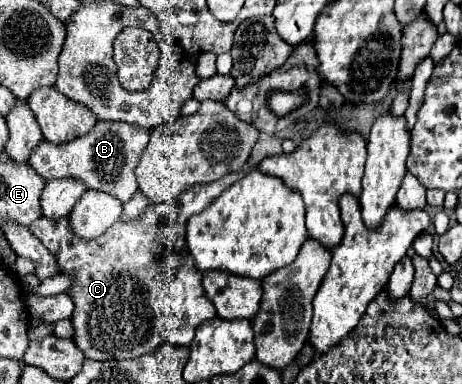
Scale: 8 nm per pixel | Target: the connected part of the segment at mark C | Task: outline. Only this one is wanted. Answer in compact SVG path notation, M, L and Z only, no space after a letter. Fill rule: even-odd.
M245 171L229 173L227 177L221 177L219 181L211 181L207 185L193 185L191 189L181 193L179 199L173 203L149 203L147 209L139 217L135 217L131 221L117 221L99 239L87 241L87 239L77 237L73 233L67 217L63 217L63 219L41 217L41 219L33 221L33 225L29 225L31 233L57 259L57 273L73 277L73 285L67 289L67 295L75 303L75 311L71 317L73 329L75 329L73 341L83 351L83 355L87 359L95 359L95 361L131 359L131 357L139 357L139 355L153 351L161 343L189 345L193 341L195 327L199 323L203 323L205 319L215 317L215 307L209 301L209 297L201 285L203 271L195 269L187 251L179 249L171 241L171 237L185 237L187 217L191 217L199 209L205 209L207 201L219 197L217 193L223 193L223 189L227 189L227 185L235 183L237 177L241 177L243 173Z

